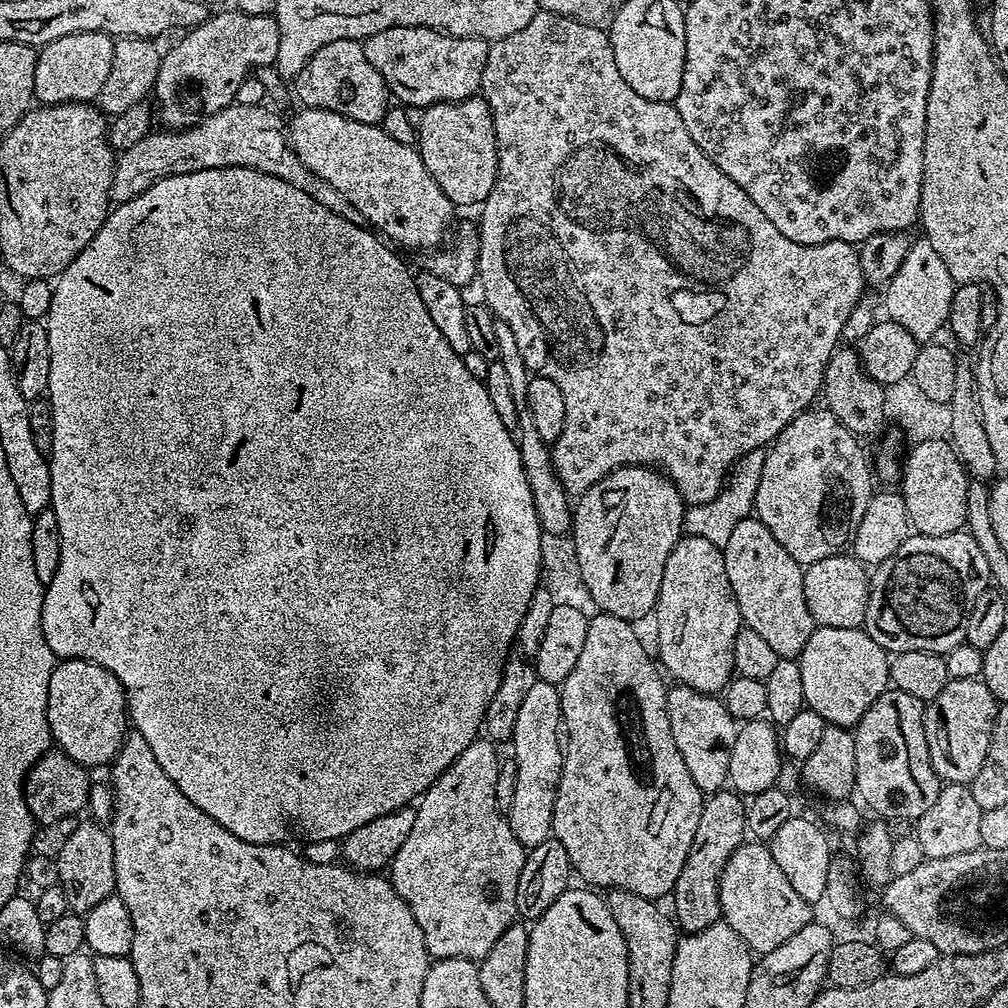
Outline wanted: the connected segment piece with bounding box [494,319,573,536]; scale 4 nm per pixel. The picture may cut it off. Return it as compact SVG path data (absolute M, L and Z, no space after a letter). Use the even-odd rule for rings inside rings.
M496 319L494 322L494 334L498 337L498 362L504 369L510 381L510 394L514 394L514 406L518 410L520 426L515 433L516 448L520 451L522 466L526 470L526 482L530 482L530 490L534 498L534 510L538 514L541 533L552 536L560 536L572 531L572 509L568 491L562 486L562 482L556 476L552 465L552 450L545 440L539 436L538 429L534 427L534 418L530 418L530 410L526 402L526 386L530 379L530 373L522 354L518 350L518 342L514 342L514 330L506 326L506 322Z

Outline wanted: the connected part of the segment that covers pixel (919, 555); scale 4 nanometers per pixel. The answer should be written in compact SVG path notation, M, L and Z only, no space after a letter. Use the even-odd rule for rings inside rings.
M967 530L941 536L909 535L880 564L868 585L868 605L862 625L885 652L906 650L946 653L965 643L966 622L978 594L990 587L992 575L986 554Z

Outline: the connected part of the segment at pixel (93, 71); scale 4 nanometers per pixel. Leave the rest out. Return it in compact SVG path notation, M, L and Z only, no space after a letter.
M104 32L66 34L58 42L39 49L34 70L35 99L45 104L87 104L99 97L110 74L110 58L114 58L113 37Z

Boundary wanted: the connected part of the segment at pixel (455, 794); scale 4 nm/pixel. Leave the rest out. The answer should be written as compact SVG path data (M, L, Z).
M478 738L454 762L443 772L432 785L425 790L415 805L416 817L414 826L410 829L410 835L406 837L406 842L402 842L402 850L394 854L390 865L390 879L394 890L410 906L410 912L414 914L414 919L418 921L418 926L422 926L422 938L426 938L426 950L432 960L445 960L446 958L466 958L467 960L481 961L486 954L490 954L490 949L494 947L494 942L502 938L502 934L517 919L516 914L516 891L518 890L518 874L522 874L522 866L526 849L514 838L514 830L510 830L507 815L499 812L495 802L495 783L498 780L501 754L496 753L497 745L487 738Z

